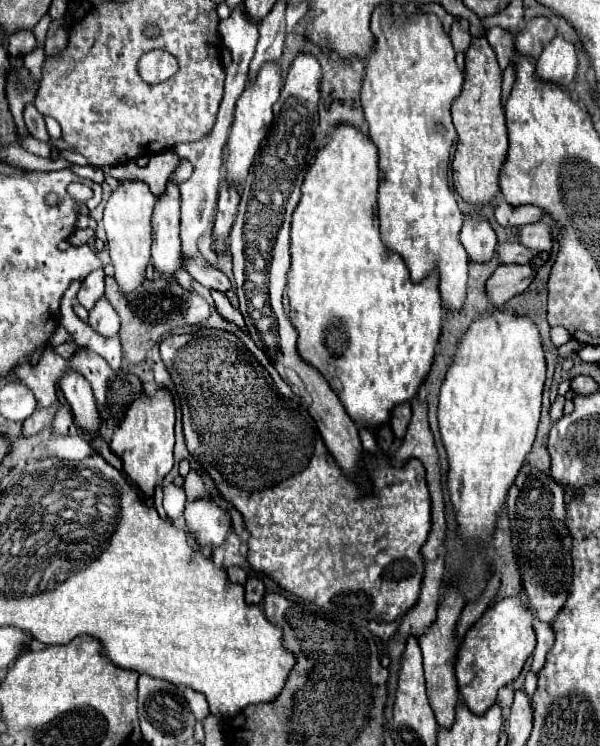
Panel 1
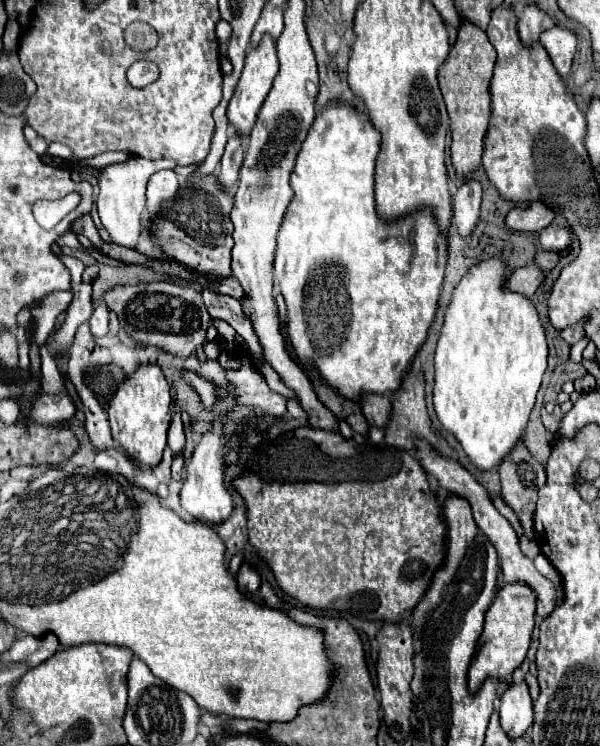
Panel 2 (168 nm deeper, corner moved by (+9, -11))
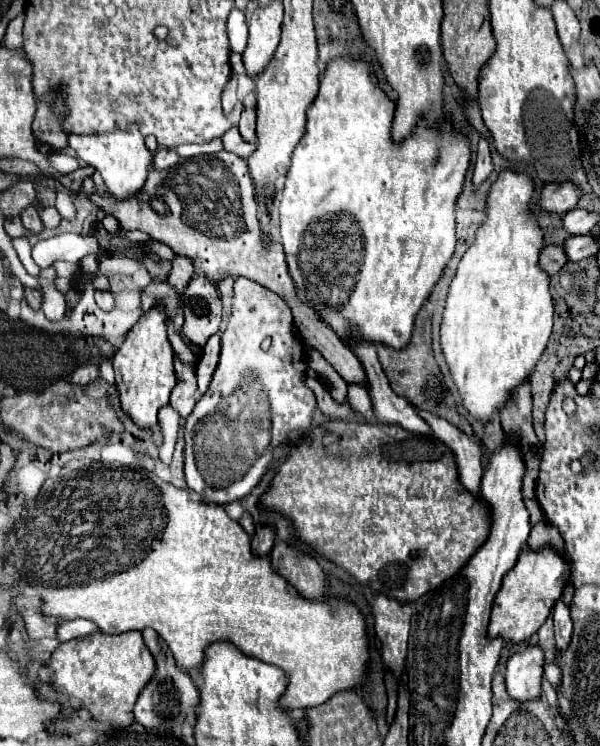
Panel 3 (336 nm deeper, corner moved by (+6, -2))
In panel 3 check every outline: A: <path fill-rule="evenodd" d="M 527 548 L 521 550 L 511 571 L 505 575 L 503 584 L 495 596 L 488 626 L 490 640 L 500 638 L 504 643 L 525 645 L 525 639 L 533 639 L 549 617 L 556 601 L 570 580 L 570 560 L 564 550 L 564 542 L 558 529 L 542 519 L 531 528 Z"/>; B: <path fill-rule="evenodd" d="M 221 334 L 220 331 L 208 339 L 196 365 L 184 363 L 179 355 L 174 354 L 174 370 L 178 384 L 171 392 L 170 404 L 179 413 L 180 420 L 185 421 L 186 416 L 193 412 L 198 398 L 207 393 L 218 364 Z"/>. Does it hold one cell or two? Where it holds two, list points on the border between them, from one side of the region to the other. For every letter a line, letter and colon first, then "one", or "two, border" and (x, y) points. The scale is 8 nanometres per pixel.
A: two, border (527, 547), (540, 549), (543, 546), (550, 546), (569, 564)
B: two, border (196, 365), (197, 388), (195, 396), (197, 398)

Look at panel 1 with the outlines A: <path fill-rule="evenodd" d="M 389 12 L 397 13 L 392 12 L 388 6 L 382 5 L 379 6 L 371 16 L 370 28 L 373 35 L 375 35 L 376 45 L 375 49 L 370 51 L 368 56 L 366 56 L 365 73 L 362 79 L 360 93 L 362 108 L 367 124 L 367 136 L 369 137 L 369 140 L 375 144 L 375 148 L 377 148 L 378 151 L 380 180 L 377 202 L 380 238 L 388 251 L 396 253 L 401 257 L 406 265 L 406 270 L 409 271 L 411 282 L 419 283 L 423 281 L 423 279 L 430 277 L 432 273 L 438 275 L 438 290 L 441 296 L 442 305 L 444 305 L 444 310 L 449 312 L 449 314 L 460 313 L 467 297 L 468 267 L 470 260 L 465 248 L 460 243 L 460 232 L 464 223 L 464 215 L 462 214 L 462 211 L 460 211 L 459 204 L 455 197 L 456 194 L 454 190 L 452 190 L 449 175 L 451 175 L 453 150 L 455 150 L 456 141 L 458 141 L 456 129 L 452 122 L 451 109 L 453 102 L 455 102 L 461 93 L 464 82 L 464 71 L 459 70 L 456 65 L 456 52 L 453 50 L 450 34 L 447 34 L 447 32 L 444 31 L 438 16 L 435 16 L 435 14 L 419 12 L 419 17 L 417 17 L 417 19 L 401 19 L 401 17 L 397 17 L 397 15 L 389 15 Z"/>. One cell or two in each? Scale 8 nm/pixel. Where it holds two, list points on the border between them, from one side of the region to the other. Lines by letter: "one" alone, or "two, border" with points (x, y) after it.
A: one

